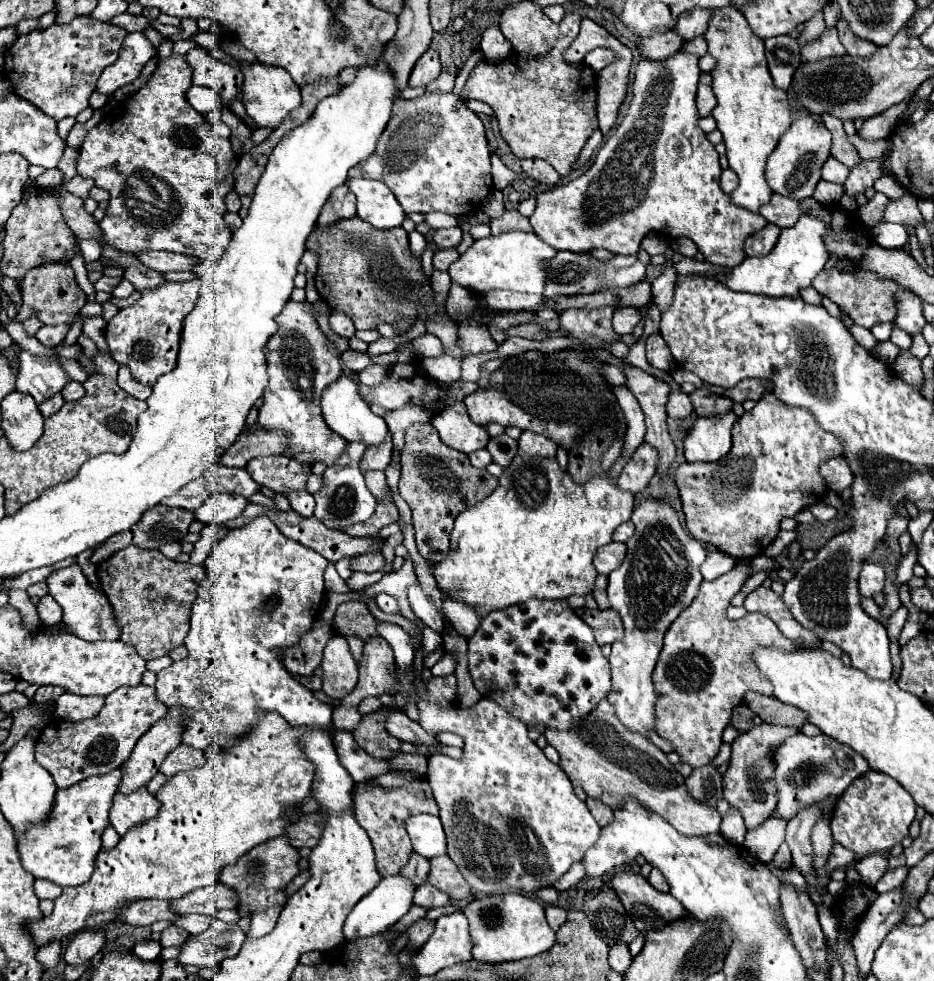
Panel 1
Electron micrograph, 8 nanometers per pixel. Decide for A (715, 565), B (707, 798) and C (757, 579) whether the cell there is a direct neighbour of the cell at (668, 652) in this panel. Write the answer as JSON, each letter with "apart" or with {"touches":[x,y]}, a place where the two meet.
{"A":{"touches":[720,575]},"B":{"touches":[702,765]},"C":{"touches":[744,583]}}

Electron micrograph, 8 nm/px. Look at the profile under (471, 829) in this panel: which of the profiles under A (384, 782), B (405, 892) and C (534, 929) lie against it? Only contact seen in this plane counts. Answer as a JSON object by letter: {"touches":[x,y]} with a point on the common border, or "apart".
{"A":{"touches":[432,794]},"B":"apart","C":{"touches":[509,892]}}

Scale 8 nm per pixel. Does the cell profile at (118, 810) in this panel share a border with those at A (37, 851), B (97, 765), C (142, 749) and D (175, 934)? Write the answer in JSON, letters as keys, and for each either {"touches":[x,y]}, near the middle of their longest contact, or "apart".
{"A":{"touches":[110,808]},"B":"apart","C":{"touches":[131,792]},"D":"apart"}

